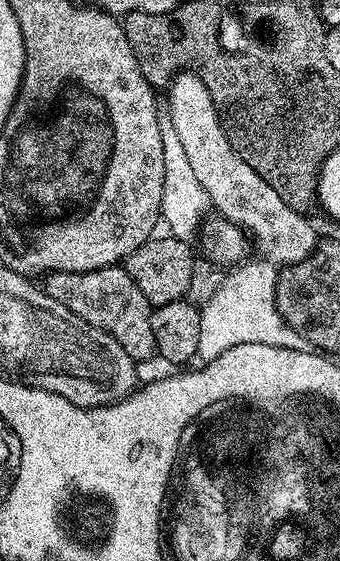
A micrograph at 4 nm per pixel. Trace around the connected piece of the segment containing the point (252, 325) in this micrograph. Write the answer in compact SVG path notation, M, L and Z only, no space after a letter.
M264 259L245 261L232 268L222 282L200 306L200 335L198 358L213 361L239 343L259 343L262 346L283 347L307 351L309 344L279 315L275 303L278 266Z

